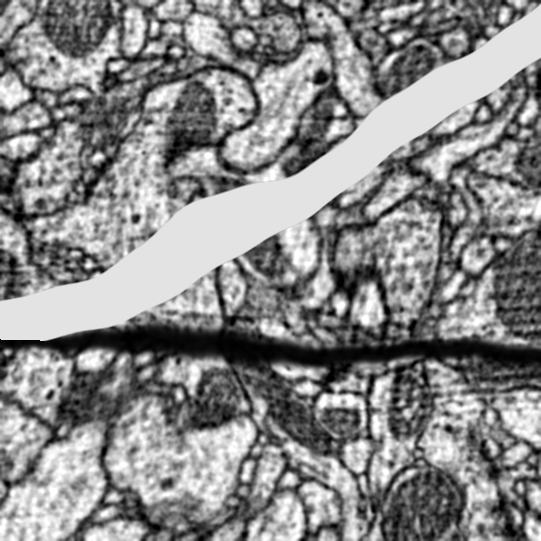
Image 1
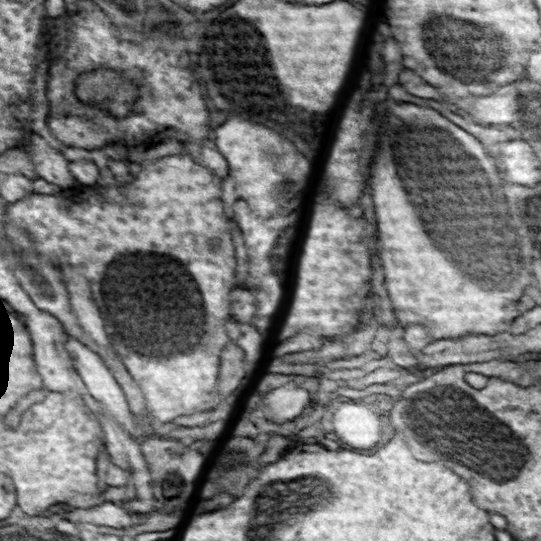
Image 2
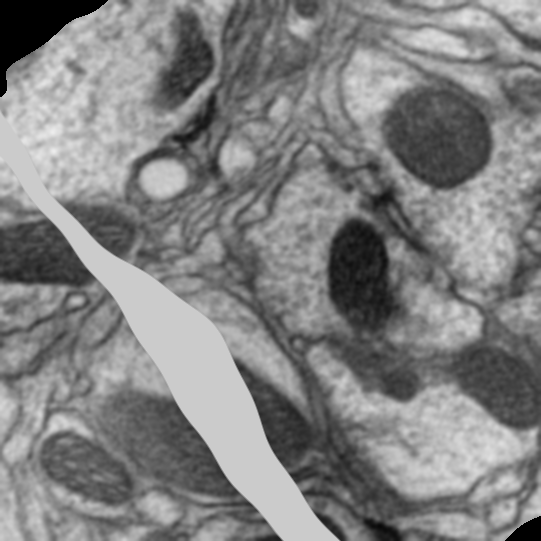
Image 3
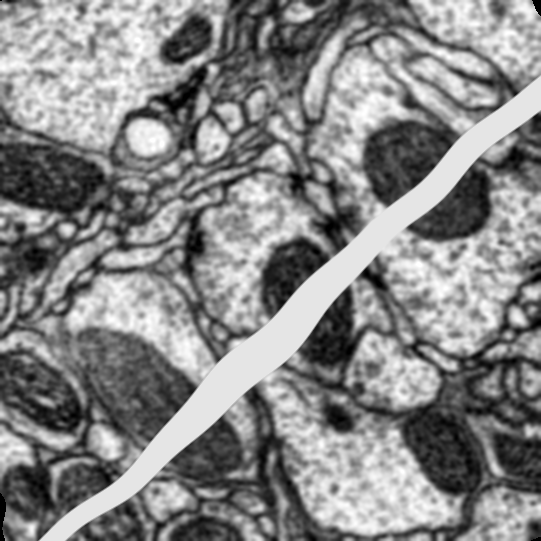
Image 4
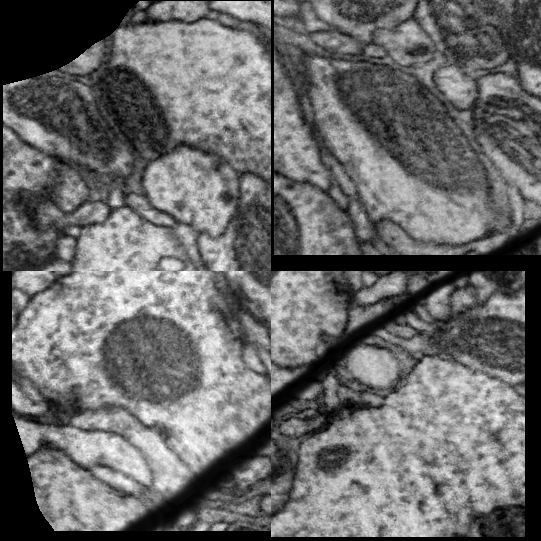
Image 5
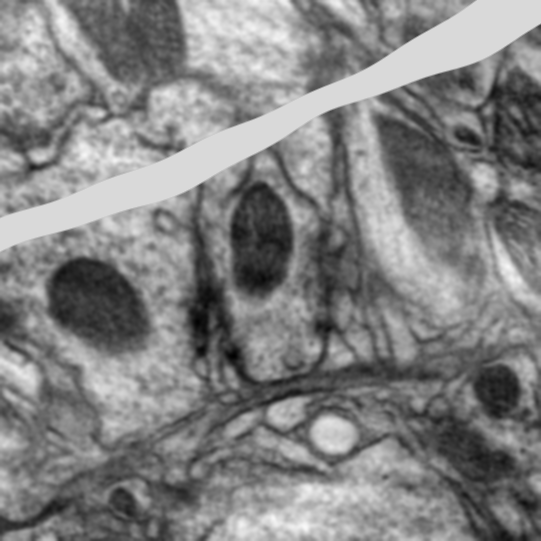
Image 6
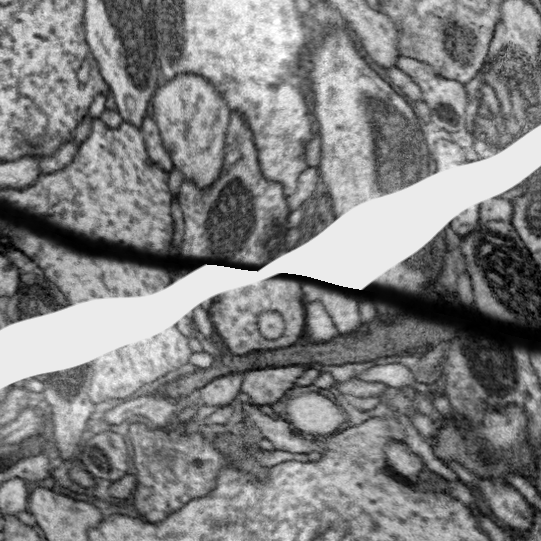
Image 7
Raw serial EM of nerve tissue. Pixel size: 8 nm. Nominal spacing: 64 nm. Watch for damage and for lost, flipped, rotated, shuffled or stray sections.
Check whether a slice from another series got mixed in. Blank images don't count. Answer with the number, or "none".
1

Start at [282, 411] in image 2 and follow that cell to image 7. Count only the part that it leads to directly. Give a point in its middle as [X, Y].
[266, 386]

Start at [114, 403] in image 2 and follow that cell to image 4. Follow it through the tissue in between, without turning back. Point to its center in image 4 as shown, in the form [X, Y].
[469, 92]

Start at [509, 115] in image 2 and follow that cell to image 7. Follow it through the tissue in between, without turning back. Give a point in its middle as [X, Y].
[438, 93]

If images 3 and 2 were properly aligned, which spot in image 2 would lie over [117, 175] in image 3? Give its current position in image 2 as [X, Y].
[391, 454]

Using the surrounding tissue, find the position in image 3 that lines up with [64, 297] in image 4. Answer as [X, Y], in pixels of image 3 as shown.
[90, 370]

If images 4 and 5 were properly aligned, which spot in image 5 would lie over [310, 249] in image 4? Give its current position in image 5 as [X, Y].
[263, 284]

